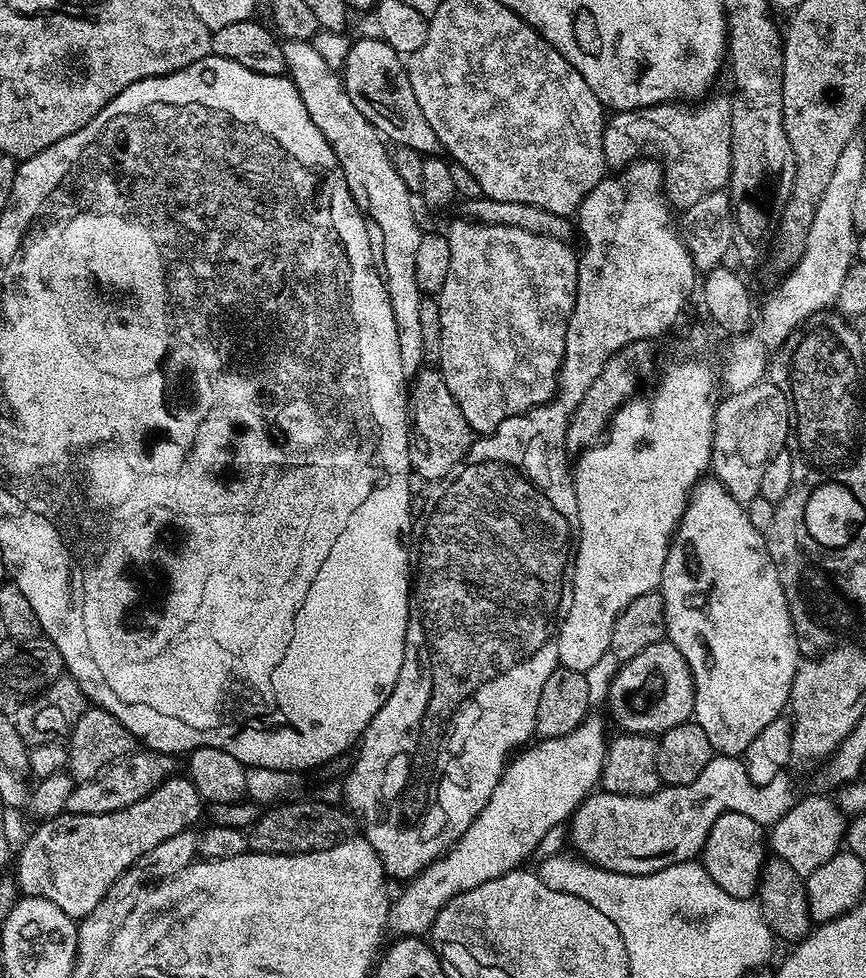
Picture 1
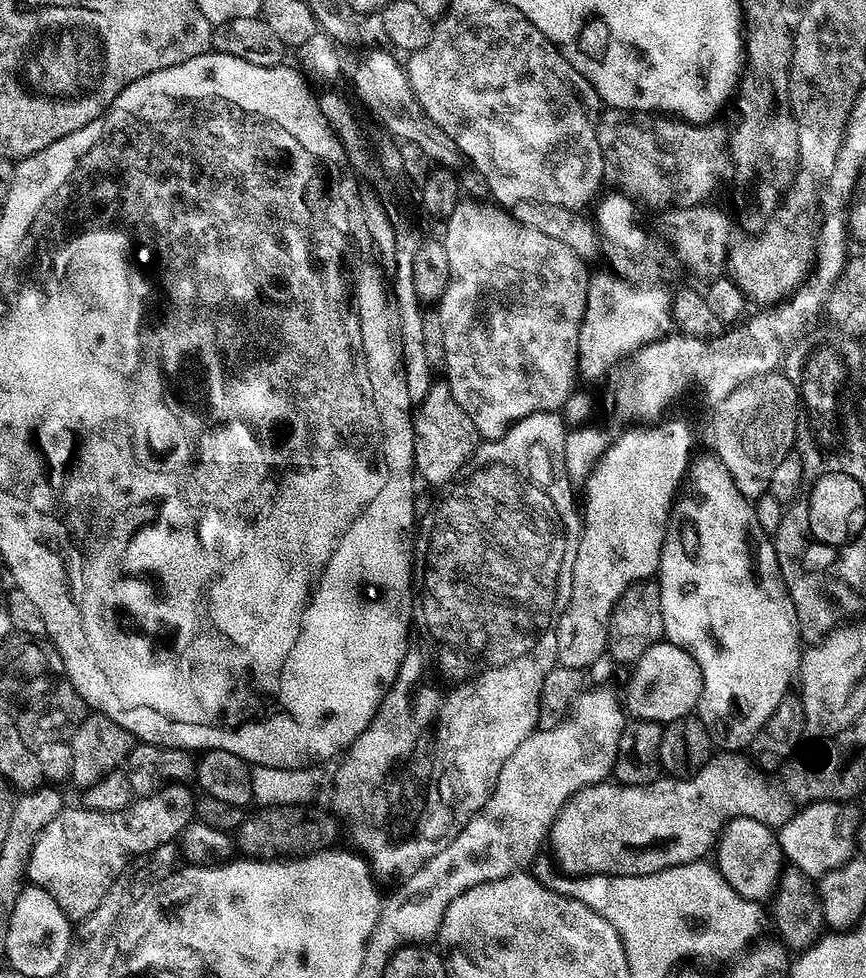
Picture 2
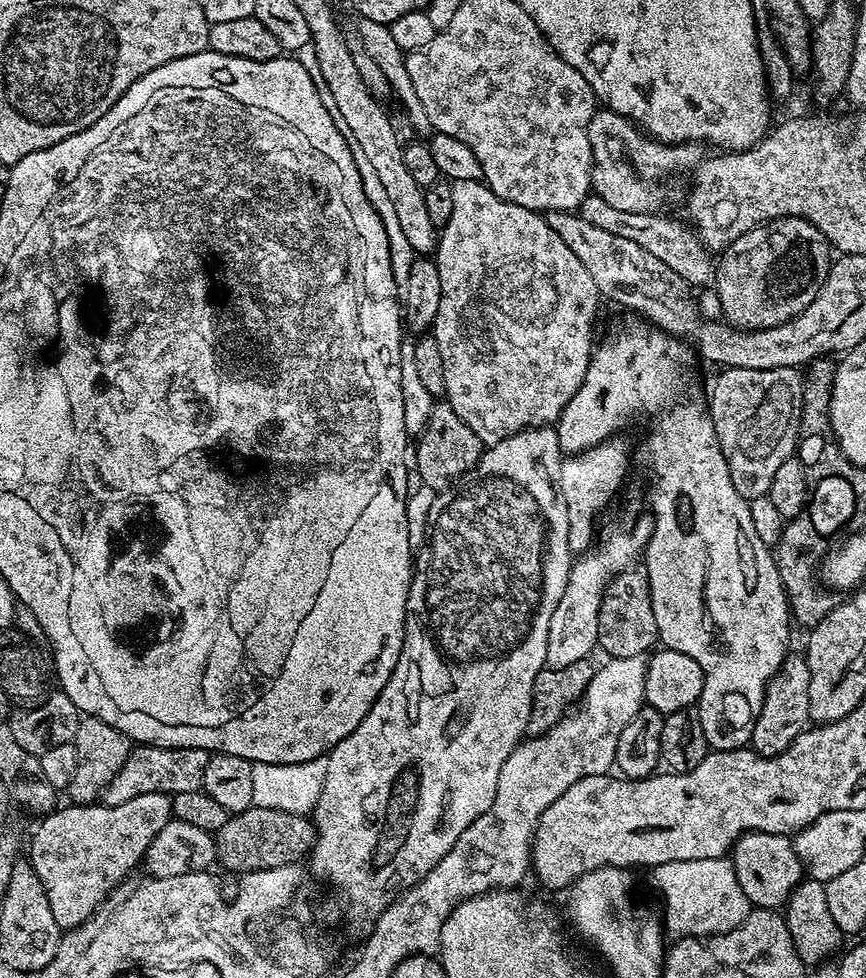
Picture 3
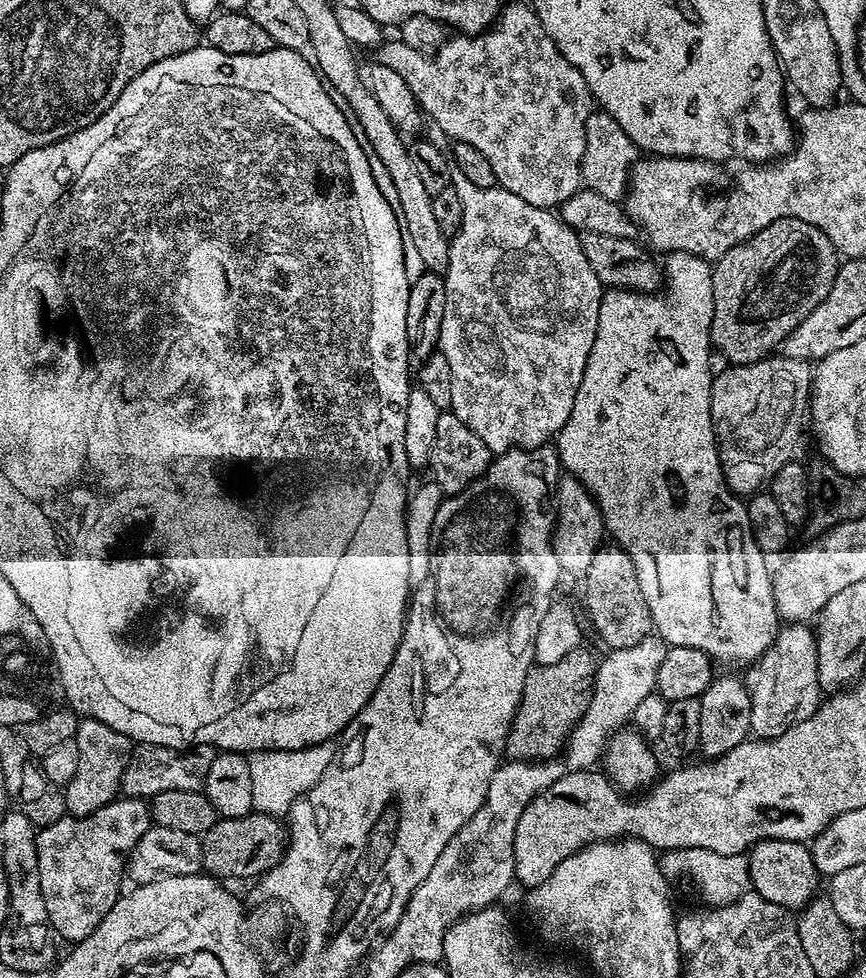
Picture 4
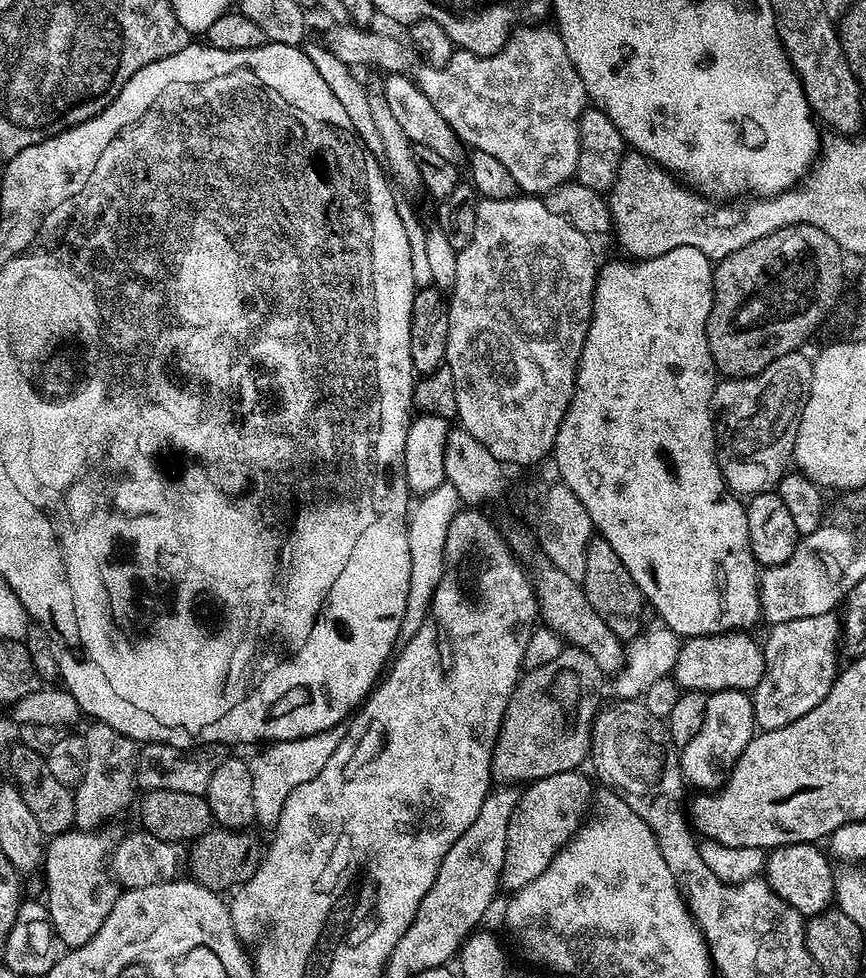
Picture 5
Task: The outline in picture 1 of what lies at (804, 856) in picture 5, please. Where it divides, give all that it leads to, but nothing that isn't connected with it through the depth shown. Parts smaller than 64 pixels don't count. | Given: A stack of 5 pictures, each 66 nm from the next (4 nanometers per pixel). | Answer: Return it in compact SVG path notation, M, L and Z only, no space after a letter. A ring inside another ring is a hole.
M727 812L714 822L704 843L702 863L710 878L734 898L751 900L757 895L766 861L766 832L754 818Z

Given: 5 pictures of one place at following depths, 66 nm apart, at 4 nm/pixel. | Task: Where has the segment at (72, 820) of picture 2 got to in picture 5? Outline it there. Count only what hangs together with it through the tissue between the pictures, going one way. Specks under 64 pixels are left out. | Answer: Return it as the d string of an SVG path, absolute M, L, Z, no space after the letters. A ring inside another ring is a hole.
M109 822L99 830L69 830L47 841L42 865L44 888L48 891L46 907L56 939L65 949L86 946L120 896L122 889L110 871L111 854L126 835L118 825Z

